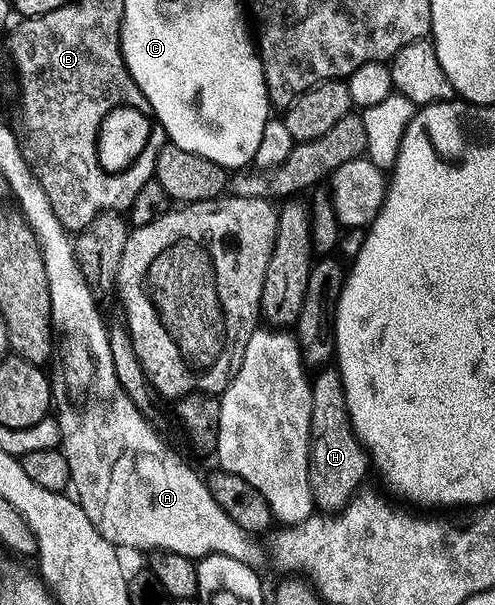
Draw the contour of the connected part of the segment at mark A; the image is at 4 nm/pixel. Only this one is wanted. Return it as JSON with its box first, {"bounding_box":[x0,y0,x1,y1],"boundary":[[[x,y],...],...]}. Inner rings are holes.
{"bounding_box":[38,227,265,571],"boundary":[[[59,227],[56,233],[38,234],[39,247],[43,251],[43,262],[45,263],[45,275],[49,279],[49,295],[51,296],[51,319],[56,326],[63,325],[63,333],[67,337],[75,340],[75,345],[71,345],[67,349],[67,353],[71,357],[67,357],[63,361],[63,393],[67,397],[71,397],[68,405],[63,405],[57,409],[57,420],[59,423],[59,435],[61,438],[61,450],[65,455],[65,459],[69,463],[69,475],[71,476],[70,488],[73,490],[73,496],[79,502],[79,506],[85,511],[85,515],[89,515],[89,523],[93,523],[93,527],[97,527],[97,531],[101,531],[101,535],[111,545],[118,547],[120,550],[126,549],[147,549],[146,551],[173,551],[177,555],[185,555],[192,559],[208,557],[210,553],[220,553],[221,555],[229,555],[233,559],[237,559],[241,563],[245,563],[249,568],[259,571],[262,570],[264,561],[265,565],[265,549],[262,544],[259,545],[254,536],[246,533],[241,527],[237,527],[237,523],[229,515],[225,515],[225,511],[217,503],[217,499],[213,499],[213,495],[209,491],[206,480],[201,476],[198,477],[161,438],[155,434],[155,429],[149,422],[143,418],[144,410],[135,404],[135,400],[123,390],[121,383],[115,374],[113,367],[113,355],[109,351],[109,325],[103,322],[103,317],[99,314],[99,305],[95,302],[93,289],[88,285],[82,273],[79,270],[78,260],[75,257],[75,247],[72,238],[69,236],[68,230]]]}

